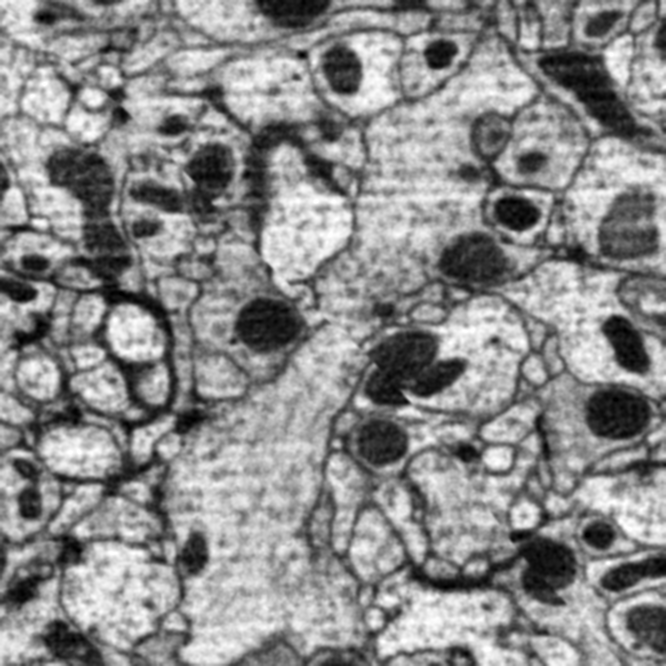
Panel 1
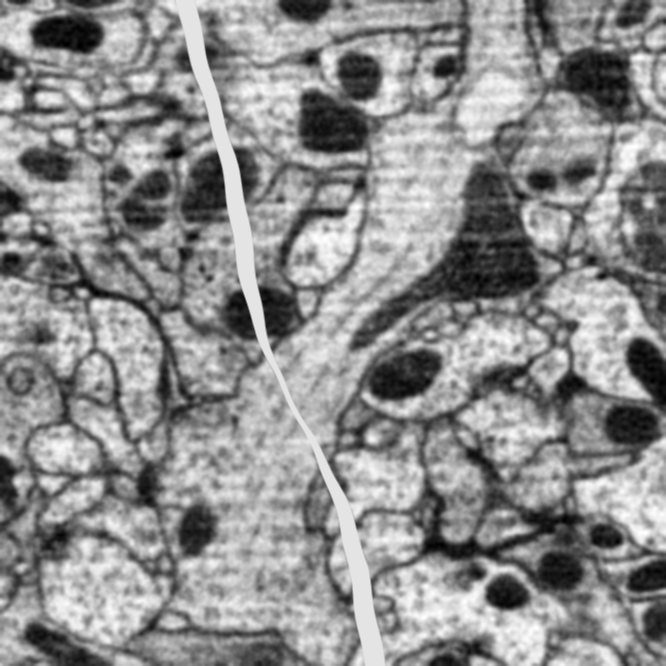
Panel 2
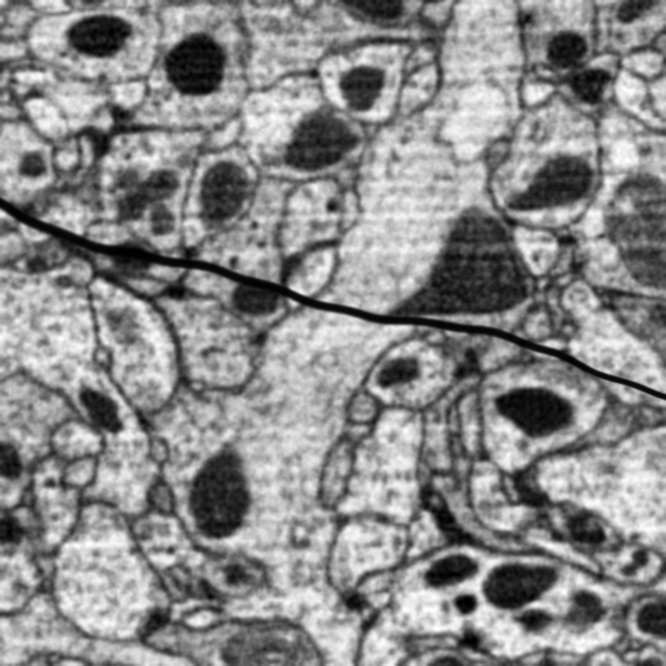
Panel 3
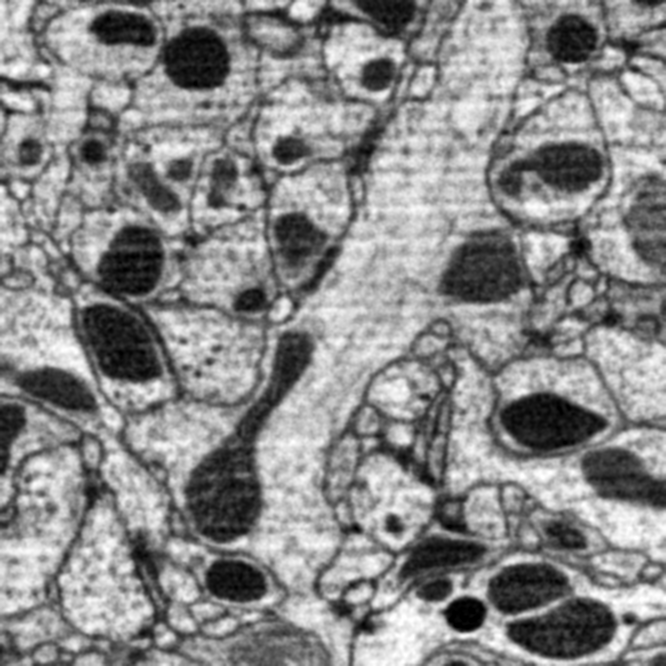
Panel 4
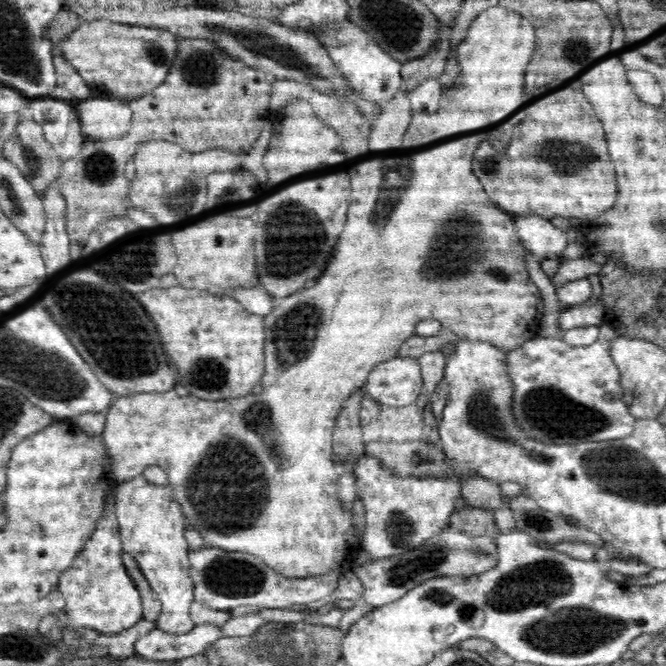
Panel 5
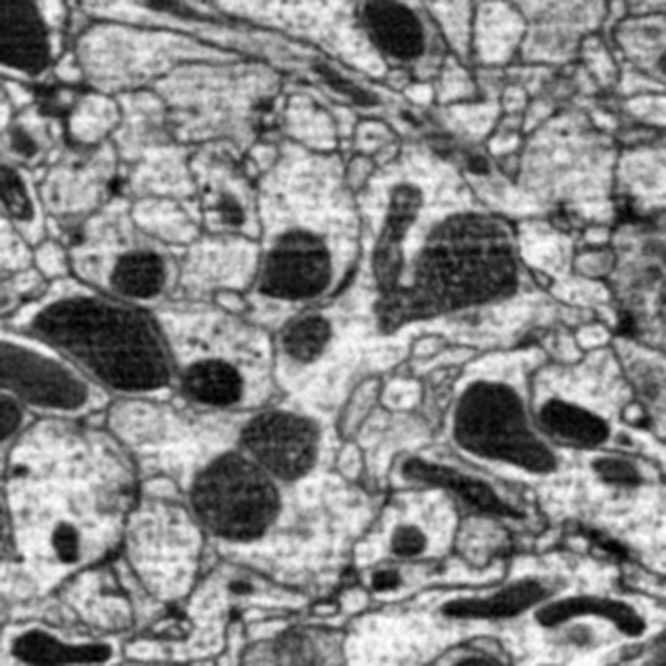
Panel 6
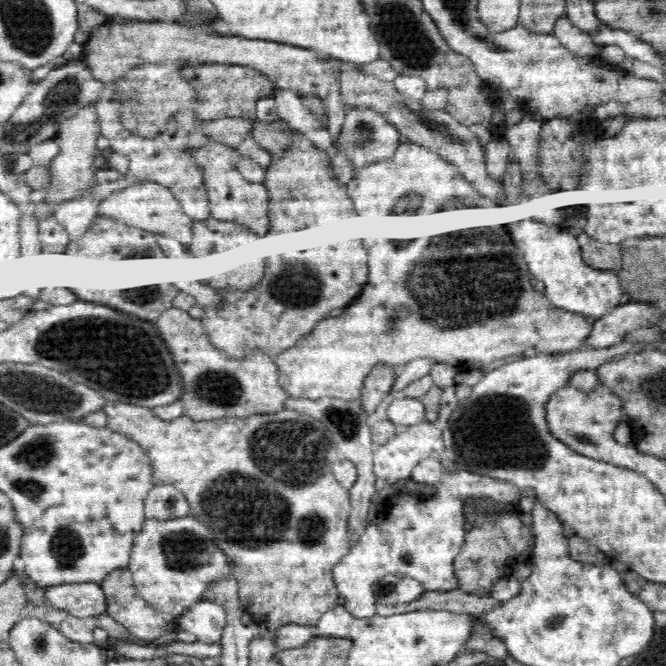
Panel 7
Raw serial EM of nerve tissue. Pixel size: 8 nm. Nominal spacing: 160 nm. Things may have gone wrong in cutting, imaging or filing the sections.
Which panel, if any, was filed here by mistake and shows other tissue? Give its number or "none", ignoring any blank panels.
none

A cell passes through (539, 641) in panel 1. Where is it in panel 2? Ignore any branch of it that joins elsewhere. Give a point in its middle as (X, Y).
(581, 657)

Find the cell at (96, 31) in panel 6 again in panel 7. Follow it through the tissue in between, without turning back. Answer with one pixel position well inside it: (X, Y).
(119, 45)

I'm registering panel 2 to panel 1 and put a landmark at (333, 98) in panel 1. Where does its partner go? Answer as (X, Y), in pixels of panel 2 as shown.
(343, 104)

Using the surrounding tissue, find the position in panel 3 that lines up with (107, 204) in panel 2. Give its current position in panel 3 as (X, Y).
(108, 213)

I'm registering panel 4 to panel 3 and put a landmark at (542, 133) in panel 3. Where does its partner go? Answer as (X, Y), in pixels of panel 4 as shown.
(545, 123)

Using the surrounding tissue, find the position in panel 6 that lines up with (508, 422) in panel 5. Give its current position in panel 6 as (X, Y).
(511, 428)

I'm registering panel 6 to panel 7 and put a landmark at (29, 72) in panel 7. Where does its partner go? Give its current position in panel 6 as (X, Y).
(30, 83)

